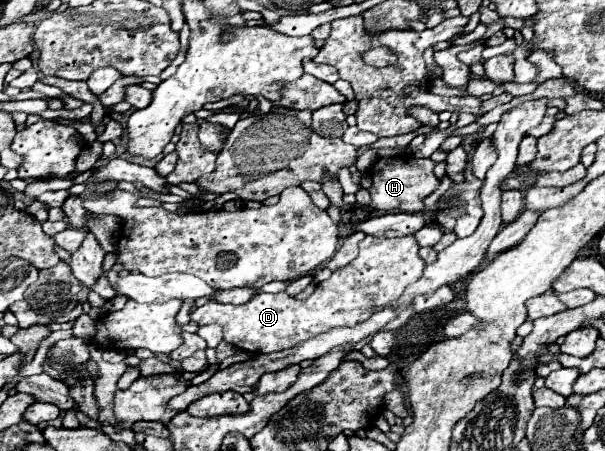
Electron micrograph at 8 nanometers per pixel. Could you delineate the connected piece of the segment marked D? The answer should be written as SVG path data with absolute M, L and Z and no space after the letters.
M414 235L394 239L364 237L358 243L358 249L360 253L354 261L336 269L332 277L316 285L314 293L304 301L290 297L286 291L274 295L258 293L244 305L222 305L208 301L206 305L192 311L190 317L198 325L218 323L224 331L224 341L252 355L290 349L296 343L322 333L324 329L358 325L372 315L368 313L372 305L388 305L388 301L396 301L396 297L400 297L424 269Z

